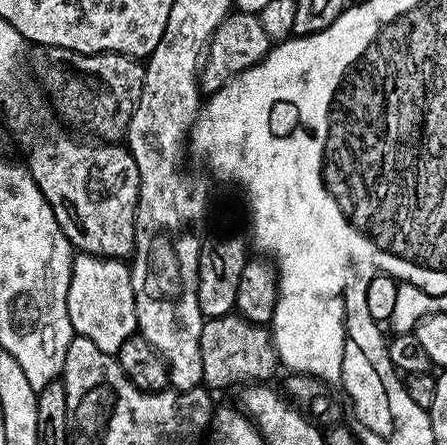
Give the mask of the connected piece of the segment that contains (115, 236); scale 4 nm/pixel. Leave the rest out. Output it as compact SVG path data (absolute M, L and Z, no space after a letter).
M51 130L32 144L25 165L45 196L49 208L53 208L53 216L57 216L61 232L65 232L76 251L95 254L98 258L130 259L131 253L135 251L135 217L141 184L137 160L133 160L126 145L102 140L87 141L91 142L82 142L59 130Z

